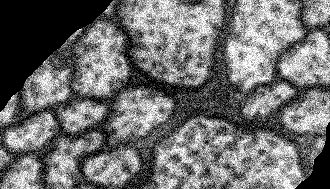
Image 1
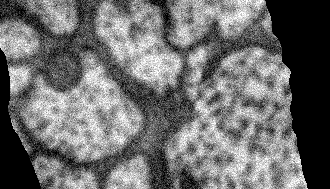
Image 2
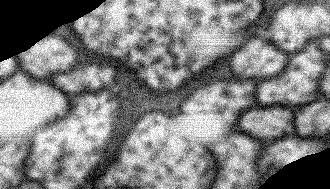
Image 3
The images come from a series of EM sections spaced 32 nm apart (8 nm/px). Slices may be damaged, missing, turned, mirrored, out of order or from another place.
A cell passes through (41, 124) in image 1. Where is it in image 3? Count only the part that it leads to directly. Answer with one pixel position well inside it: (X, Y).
(321, 118)

